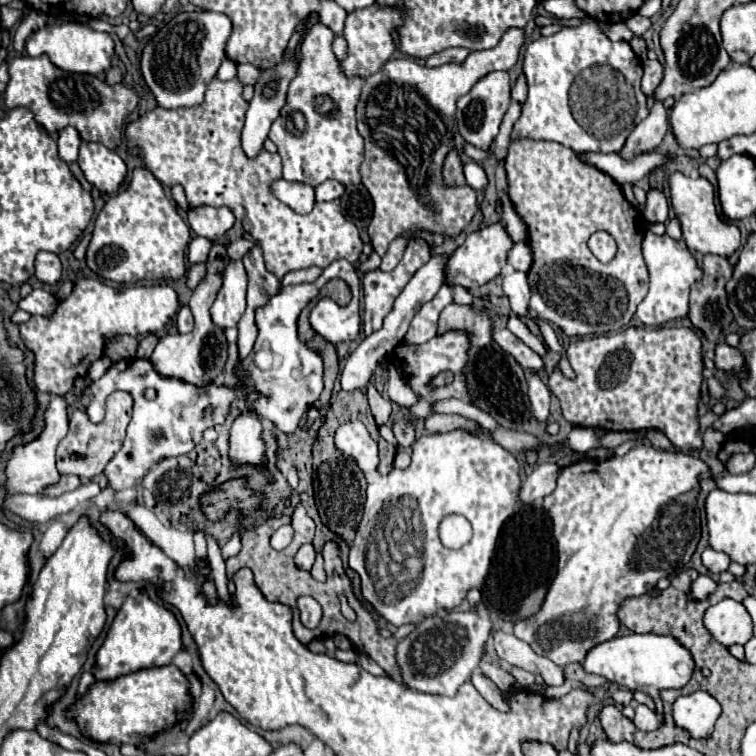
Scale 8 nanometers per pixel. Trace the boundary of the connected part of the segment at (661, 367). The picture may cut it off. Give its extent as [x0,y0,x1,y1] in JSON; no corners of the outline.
[549,326,703,450]

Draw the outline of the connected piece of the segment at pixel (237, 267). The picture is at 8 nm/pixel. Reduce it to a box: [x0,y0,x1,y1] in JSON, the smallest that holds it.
[211,260,247,328]

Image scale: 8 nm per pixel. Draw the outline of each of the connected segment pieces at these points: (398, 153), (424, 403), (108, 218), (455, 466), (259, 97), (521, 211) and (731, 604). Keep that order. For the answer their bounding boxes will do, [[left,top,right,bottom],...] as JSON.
[[357,28,525,256],[393,330,471,418],[87,168,189,282],[349,428,521,626],[241,62,297,158],[505,140,649,336],[705,598,753,646]]

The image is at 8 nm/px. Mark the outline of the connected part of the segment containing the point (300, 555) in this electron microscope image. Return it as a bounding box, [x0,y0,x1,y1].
[295,544,315,570]

